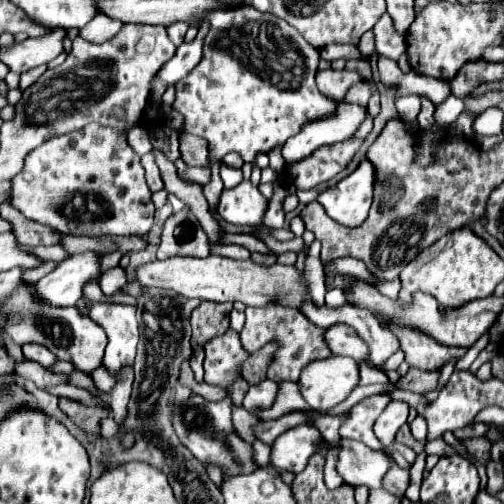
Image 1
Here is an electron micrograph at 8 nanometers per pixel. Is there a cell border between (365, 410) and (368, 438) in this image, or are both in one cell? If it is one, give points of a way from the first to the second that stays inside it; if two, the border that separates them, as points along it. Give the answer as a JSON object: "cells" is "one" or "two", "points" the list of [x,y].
{"cells":"one","points":[[358,424]]}

